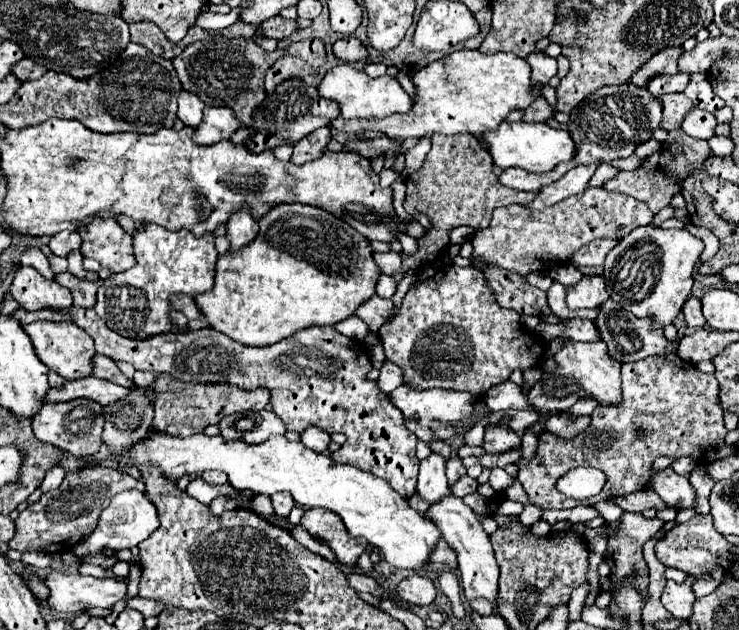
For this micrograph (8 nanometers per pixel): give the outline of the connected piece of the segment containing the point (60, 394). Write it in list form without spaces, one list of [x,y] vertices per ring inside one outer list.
[[[90,376],[82,380],[66,380],[60,388],[50,388],[44,396],[44,402],[68,402],[76,398],[86,398],[104,406],[110,402],[116,402],[118,398],[124,398],[128,392],[130,390],[118,384]]]

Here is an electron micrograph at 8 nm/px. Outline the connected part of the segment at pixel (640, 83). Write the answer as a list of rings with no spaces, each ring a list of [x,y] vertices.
[[[670,48],[670,50],[660,50],[658,54],[654,54],[654,58],[650,58],[646,64],[642,64],[642,68],[630,76],[628,84],[634,84],[638,88],[646,88],[648,80],[652,80],[654,76],[660,74],[674,74],[678,72],[676,60],[678,54],[682,52],[682,48]]]

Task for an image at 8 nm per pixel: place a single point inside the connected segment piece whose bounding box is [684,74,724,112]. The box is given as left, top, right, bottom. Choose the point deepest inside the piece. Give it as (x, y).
(699, 90)

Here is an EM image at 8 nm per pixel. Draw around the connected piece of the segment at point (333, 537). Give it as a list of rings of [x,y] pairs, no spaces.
[[[306,510],[300,522],[314,538],[330,546],[336,560],[344,566],[356,566],[360,554],[366,550],[366,542],[350,538],[338,516],[330,510]]]

